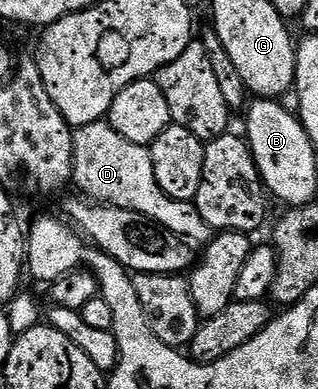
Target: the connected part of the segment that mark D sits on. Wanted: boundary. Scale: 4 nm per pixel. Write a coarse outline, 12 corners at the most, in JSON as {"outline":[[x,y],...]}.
{"outline":[[106,122],[75,132],[73,180],[191,242],[213,230],[163,193],[150,151]]}

